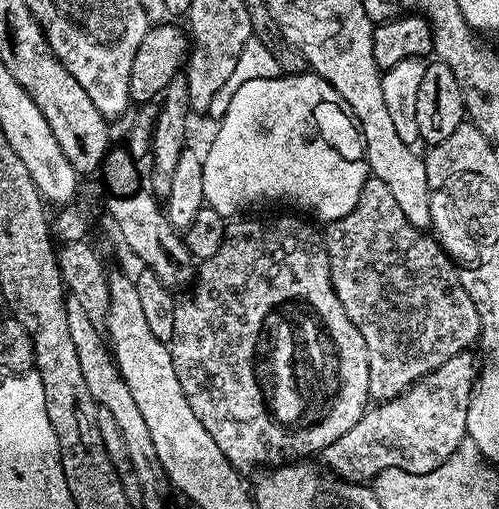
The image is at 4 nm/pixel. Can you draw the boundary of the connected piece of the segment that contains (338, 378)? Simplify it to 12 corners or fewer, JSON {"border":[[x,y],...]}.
{"border":[[297,214],[239,218],[168,344],[239,473],[317,456],[368,349]]}

